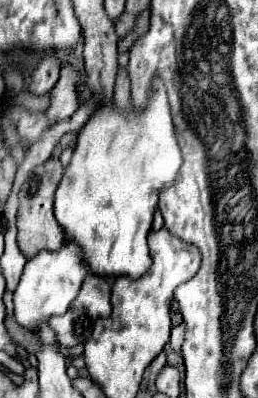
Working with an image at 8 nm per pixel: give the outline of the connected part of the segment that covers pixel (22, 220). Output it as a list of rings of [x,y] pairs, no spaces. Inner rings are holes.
[[[50,158],[44,164],[36,166],[30,178],[22,184],[18,200],[20,200],[20,210],[18,210],[18,246],[24,252],[26,258],[32,258],[38,250],[44,250],[44,242],[64,242],[64,232],[62,226],[56,222],[52,214],[52,204],[54,204],[54,192],[60,184],[62,178],[62,166],[60,160]]]

